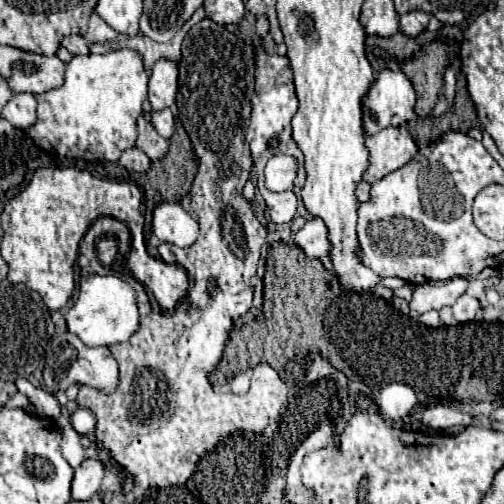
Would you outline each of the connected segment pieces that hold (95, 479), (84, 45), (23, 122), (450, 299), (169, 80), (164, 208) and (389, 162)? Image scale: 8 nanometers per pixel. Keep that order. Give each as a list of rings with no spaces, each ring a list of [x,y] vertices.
[[[83,460],[71,482],[71,500],[89,500],[99,492],[105,468],[99,460]]]
[[[65,36],[61,46],[71,54],[89,54],[89,42],[83,36]]]
[[[15,94],[1,110],[1,118],[11,122],[15,128],[29,128],[37,118],[35,118],[35,96],[33,94]]]
[[[453,278],[443,284],[421,284],[415,290],[409,306],[419,314],[429,310],[441,310],[443,306],[453,306],[453,302],[465,292],[465,288],[467,288],[465,278]]]
[[[159,58],[153,66],[149,78],[149,102],[153,110],[163,110],[175,104],[177,94],[177,62],[169,58]]]
[[[159,202],[153,210],[153,234],[161,242],[187,248],[197,240],[199,226],[179,202]]]
[[[393,126],[381,130],[375,136],[369,136],[365,144],[369,148],[371,158],[369,158],[369,168],[363,174],[363,180],[369,184],[375,184],[389,172],[399,170],[417,154],[417,146],[411,140],[409,132]]]

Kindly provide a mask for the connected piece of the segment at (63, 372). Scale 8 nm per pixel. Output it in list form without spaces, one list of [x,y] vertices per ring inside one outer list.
[[[65,332],[63,336],[55,336],[49,346],[49,358],[45,364],[45,384],[51,390],[67,390],[73,382],[101,388],[105,392],[115,390],[119,378],[117,378],[117,362],[109,354],[107,348],[89,348],[85,346],[77,336]]]

